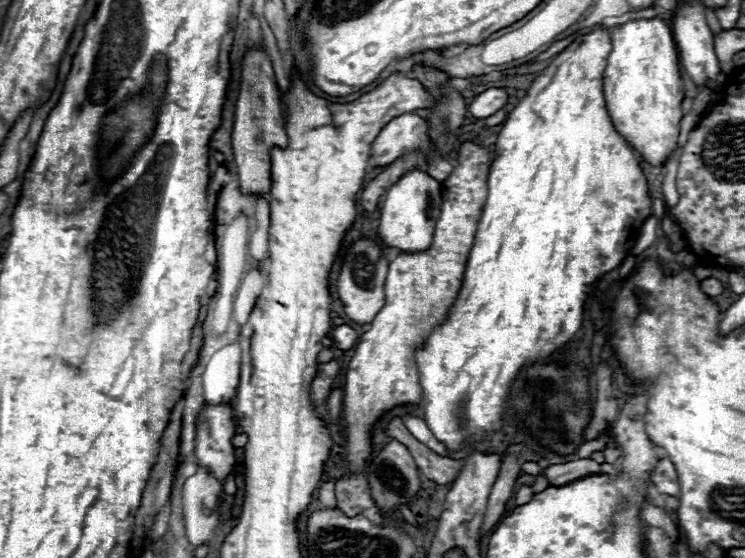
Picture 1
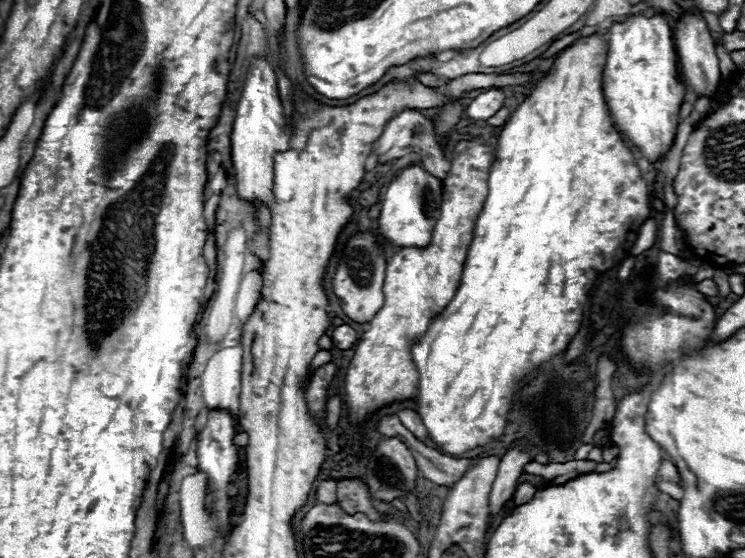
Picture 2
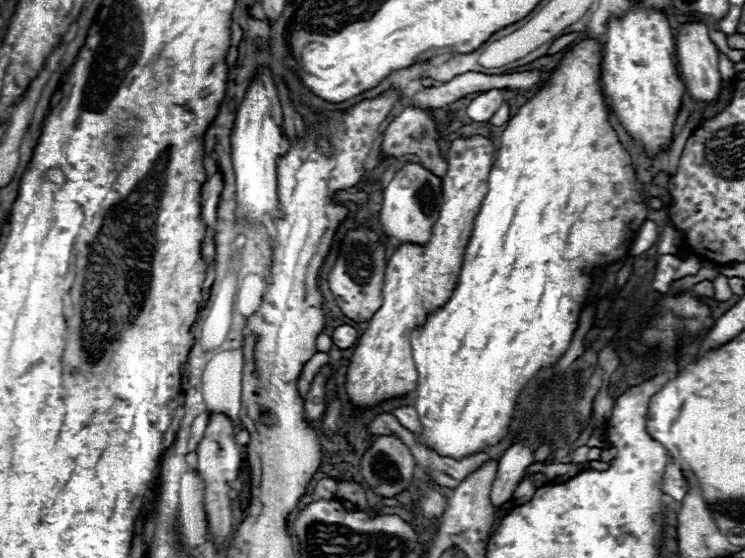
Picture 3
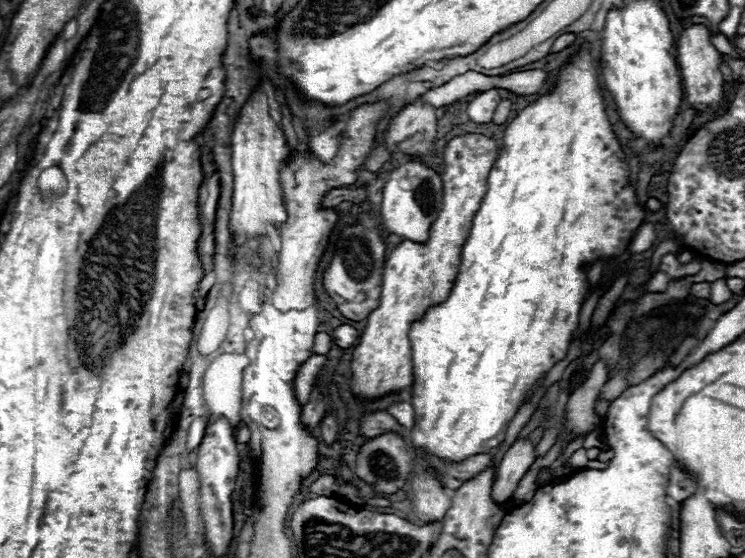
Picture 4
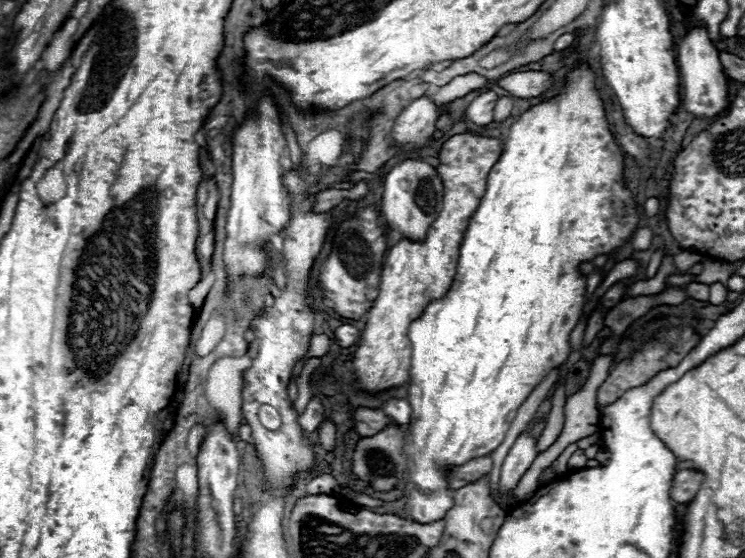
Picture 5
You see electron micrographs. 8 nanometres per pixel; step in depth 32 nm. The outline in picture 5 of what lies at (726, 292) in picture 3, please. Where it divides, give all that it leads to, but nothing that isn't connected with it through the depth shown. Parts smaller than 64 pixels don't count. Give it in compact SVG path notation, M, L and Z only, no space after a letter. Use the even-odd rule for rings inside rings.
M720 282L710 285L709 301L714 305L719 305L726 301L727 288Z

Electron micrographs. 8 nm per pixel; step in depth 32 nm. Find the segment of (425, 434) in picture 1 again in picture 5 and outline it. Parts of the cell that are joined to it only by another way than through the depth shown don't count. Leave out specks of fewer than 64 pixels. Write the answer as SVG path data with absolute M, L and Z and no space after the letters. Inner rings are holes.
M390 398L380 406L382 412L386 412L386 416L394 418L398 424L408 424L410 422L410 404L406 400L398 400L398 398Z

